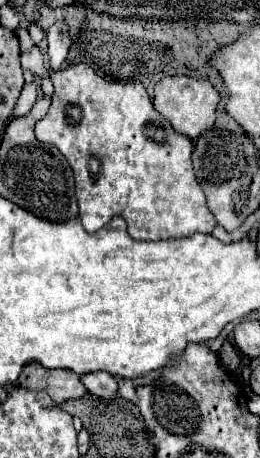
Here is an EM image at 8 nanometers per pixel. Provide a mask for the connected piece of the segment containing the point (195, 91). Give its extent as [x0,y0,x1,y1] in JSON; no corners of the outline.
[154,77,220,139]

